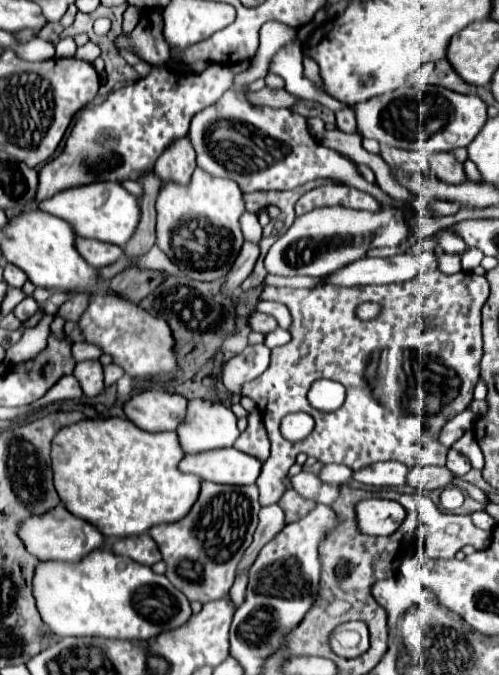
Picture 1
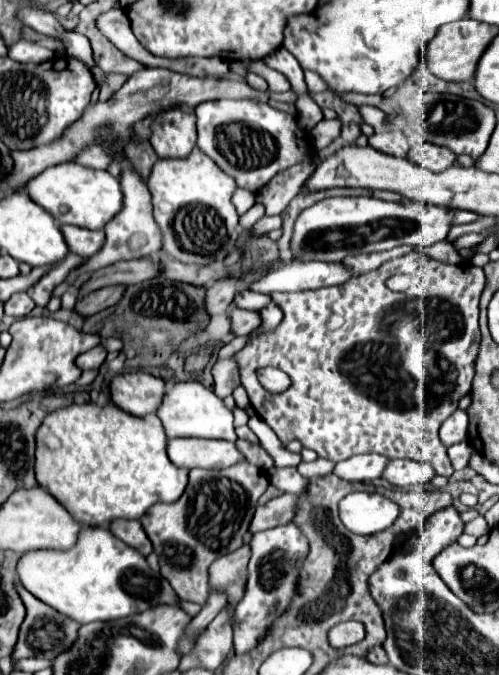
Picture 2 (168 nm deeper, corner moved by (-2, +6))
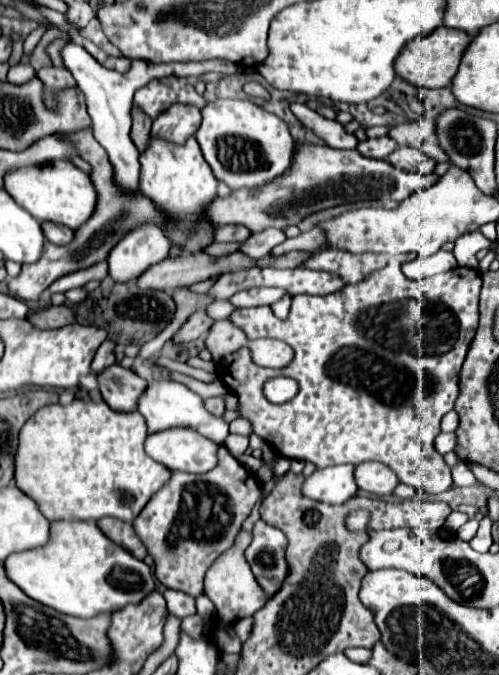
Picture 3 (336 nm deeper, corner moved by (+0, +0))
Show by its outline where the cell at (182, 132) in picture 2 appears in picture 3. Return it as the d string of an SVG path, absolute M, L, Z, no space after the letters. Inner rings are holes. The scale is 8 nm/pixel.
M176 102L158 118L154 118L152 134L166 138L174 144L182 144L188 136L192 136L200 126L200 110L190 104Z

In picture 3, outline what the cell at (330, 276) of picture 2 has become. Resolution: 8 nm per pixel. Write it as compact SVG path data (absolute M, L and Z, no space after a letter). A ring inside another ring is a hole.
M250 288L250 290L242 290L236 292L230 298L230 304L234 308L252 308L252 306L264 306L264 304L274 304L276 300L280 300L286 294L286 290L282 288Z

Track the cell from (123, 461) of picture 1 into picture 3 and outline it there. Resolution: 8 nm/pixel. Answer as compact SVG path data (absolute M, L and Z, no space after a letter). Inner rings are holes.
M72 400L70 404L46 404L26 420L18 436L18 450L14 454L14 480L16 486L38 504L38 510L48 520L98 520L104 516L132 522L150 496L166 484L170 470L152 460L144 452L146 422L142 414L114 412L106 402Z

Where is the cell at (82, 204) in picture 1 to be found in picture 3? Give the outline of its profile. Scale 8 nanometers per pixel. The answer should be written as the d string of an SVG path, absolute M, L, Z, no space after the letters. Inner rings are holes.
M58 160L50 166L14 168L8 170L4 178L4 190L14 198L18 206L26 208L26 212L30 212L38 222L56 222L76 230L94 212L96 194L90 176L66 160Z

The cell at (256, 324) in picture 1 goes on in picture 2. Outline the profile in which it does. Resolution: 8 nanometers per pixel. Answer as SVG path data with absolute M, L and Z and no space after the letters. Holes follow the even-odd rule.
M232 306L232 308L228 308L228 314L230 314L230 322L232 322L232 332L236 336L250 334L260 326L260 314L258 312Z

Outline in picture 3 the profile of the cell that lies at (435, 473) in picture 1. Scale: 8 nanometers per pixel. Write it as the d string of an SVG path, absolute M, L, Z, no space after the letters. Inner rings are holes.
M360 462L354 468L354 478L360 490L370 494L390 494L400 482L394 478L394 472L388 466L378 462Z

